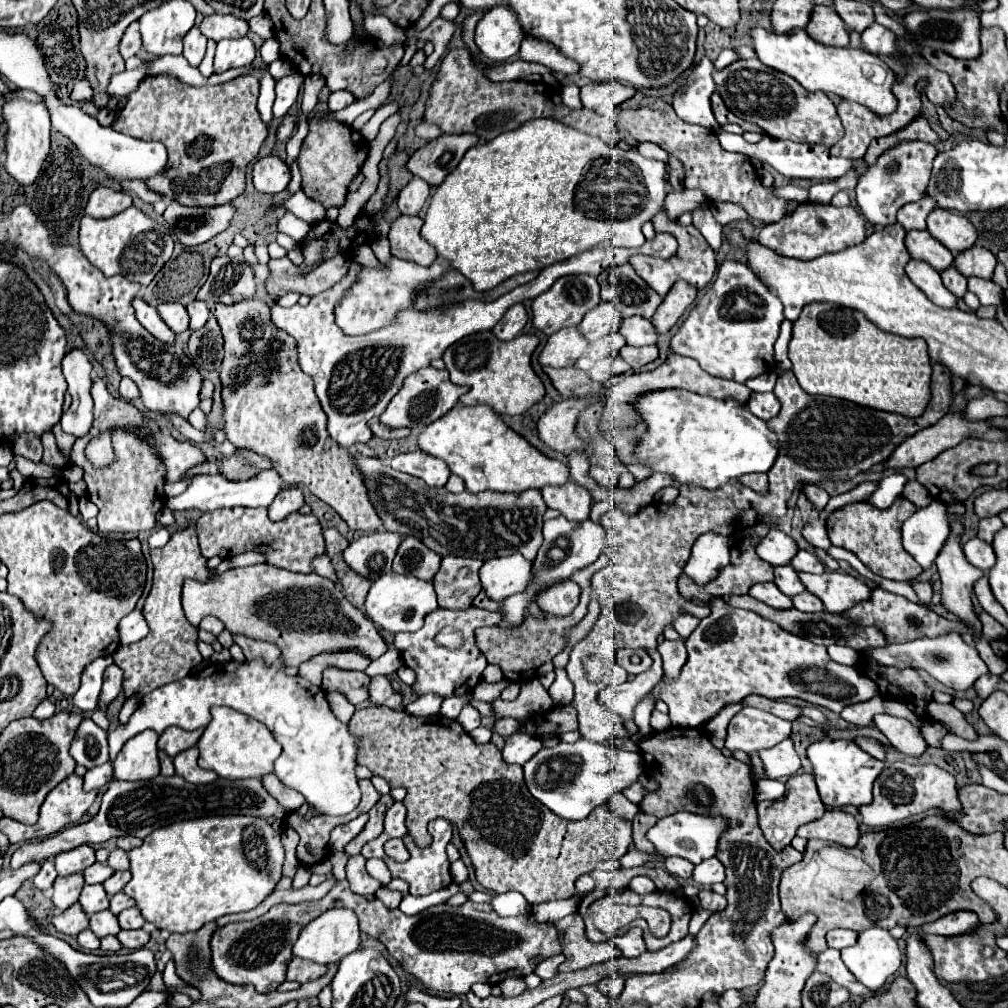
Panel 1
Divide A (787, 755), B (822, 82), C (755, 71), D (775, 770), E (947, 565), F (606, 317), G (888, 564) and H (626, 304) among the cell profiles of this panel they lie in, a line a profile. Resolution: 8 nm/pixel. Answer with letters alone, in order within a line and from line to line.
A D
B
C
E
F
G
H

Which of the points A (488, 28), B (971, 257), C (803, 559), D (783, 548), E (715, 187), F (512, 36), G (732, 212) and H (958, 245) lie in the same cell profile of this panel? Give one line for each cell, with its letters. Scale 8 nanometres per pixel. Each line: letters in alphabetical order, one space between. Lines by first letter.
A F
B
C
D
E
G
H

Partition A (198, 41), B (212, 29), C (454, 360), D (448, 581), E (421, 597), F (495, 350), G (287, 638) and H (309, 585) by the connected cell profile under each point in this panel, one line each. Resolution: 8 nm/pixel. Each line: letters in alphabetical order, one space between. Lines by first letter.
A
B
C F
D
E
G H

